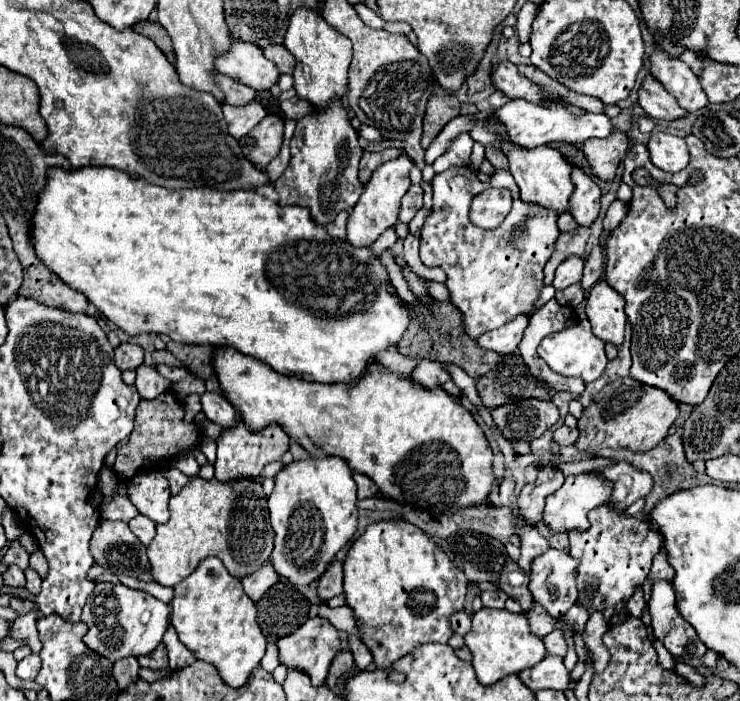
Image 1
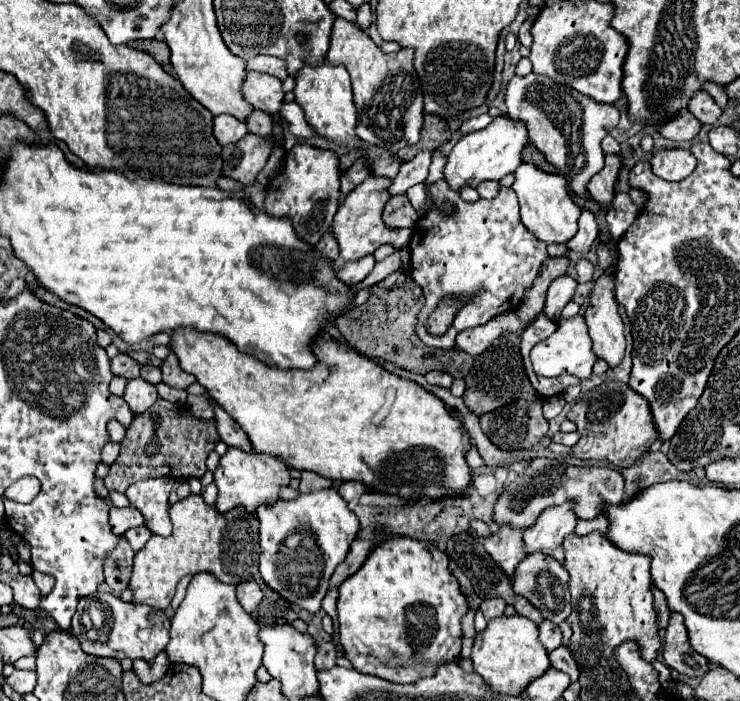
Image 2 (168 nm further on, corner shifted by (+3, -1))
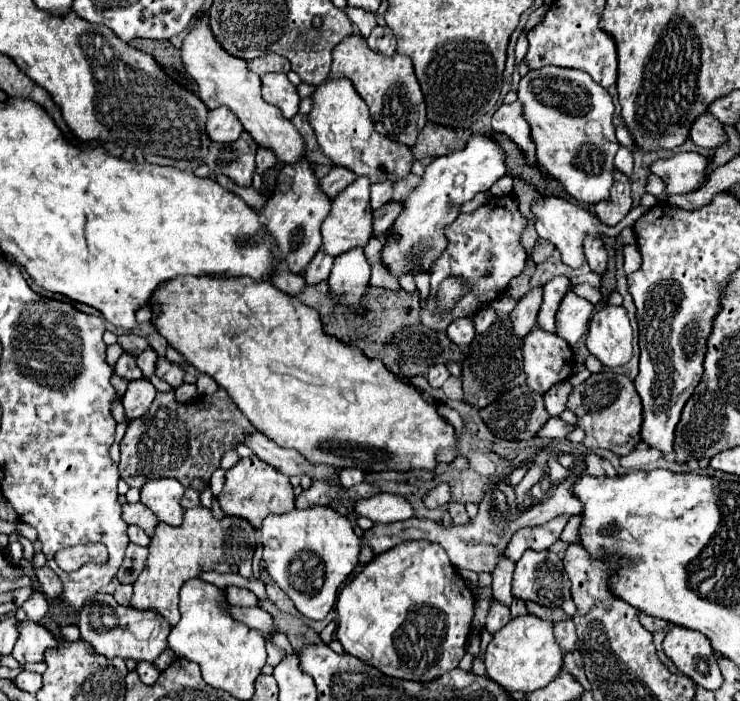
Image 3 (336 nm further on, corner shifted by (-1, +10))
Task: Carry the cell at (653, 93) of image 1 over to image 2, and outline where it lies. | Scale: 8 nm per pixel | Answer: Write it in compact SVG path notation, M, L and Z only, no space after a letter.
M682 112L674 120L662 124L660 126L660 134L664 138L668 138L668 140L686 142L686 140L694 140L698 136L700 128L702 128L702 124L690 112Z

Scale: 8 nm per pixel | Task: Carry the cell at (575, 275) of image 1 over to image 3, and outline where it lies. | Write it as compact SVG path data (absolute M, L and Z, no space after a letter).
M554 277L552 281L548 281L544 285L544 301L538 313L538 327L548 329L554 333L554 323L556 323L556 311L560 307L560 301L564 299L566 291L570 287L570 279L568 277Z

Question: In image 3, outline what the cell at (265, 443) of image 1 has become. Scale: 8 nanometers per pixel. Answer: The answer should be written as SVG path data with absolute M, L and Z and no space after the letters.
M246 457L240 459L234 467L226 469L226 483L218 495L218 503L226 515L244 517L254 527L260 527L268 513L286 513L294 507L294 487L290 485L290 479L272 465L258 457Z

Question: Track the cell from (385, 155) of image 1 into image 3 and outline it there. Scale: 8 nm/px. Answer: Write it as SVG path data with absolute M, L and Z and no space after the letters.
M332 167L332 171L322 177L322 189L328 193L328 197L336 197L336 193L340 193L344 187L348 187L358 175L350 169L344 167Z

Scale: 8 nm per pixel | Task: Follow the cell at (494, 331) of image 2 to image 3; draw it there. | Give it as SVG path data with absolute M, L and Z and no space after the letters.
M464 317L464 319L456 319L450 323L446 335L456 343L456 345L470 345L470 341L476 335L476 327L474 327L474 319L472 317Z

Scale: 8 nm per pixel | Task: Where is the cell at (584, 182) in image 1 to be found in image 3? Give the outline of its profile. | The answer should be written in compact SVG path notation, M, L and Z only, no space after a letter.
M588 235L584 239L584 255L586 255L586 261L592 267L592 271L604 273L604 269L606 269L606 249L604 249L604 245L598 237Z

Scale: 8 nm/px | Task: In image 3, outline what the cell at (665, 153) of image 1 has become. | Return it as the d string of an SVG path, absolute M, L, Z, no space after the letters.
M684 151L666 159L656 159L650 169L654 175L666 181L668 195L676 195L698 189L704 181L706 167L708 161L700 153Z

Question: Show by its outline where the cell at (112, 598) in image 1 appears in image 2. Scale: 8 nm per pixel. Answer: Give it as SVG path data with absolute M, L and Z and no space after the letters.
M96 592L94 596L78 602L70 632L80 640L82 650L92 656L116 660L154 660L170 640L170 620L164 612L158 612L150 606L122 602L114 594Z

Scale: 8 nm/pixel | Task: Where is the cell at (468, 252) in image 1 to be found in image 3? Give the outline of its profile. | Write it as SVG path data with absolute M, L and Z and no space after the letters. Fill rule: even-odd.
M512 193L502 195L502 197L492 197L488 203L478 207L470 215L458 215L454 219L454 223L450 223L444 229L448 247L442 251L442 255L430 267L430 295L424 301L424 307L420 309L420 323L424 327L428 327L430 331L446 331L448 329L446 325L450 321L460 319L460 317L472 317L482 307L490 305L496 297L500 297L506 291L510 279L520 275L526 265L528 253L520 241L526 227L528 227L528 219L522 215L520 201ZM486 271L492 271L492 273L488 277L484 277ZM448 275L456 275L456 277L470 281L474 285L474 289L470 291L470 295L466 295L456 305L456 309L450 313L450 317L442 319L436 315L434 297L436 297L440 281Z

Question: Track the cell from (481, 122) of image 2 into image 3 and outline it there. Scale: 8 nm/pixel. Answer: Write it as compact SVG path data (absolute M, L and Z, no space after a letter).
M514 101L510 105L502 105L494 115L492 115L492 129L496 133L508 135L528 157L528 163L536 163L534 155L534 145L528 137L528 123L522 119L522 105L520 101Z

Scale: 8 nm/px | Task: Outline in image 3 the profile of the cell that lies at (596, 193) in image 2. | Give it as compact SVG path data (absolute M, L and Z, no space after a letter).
M614 169L614 183L610 189L610 199L594 203L592 209L596 211L596 217L600 219L600 223L604 225L616 225L620 219L624 219L632 209L630 177Z

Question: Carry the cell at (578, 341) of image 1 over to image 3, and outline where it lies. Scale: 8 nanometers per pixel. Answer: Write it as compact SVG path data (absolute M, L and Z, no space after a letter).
M572 289L564 295L560 309L556 313L556 335L574 347L588 333L588 321L592 315L592 303L574 295Z

